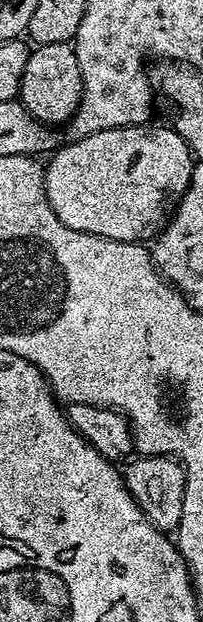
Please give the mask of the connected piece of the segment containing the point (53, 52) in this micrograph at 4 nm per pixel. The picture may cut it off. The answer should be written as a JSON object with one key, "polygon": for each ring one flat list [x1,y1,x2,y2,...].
{"polygon":[[69,43,37,45,28,58,28,66,24,66,18,96,20,103,38,119,39,124,62,126,71,120,82,100,80,62,76,62,73,47]]}

